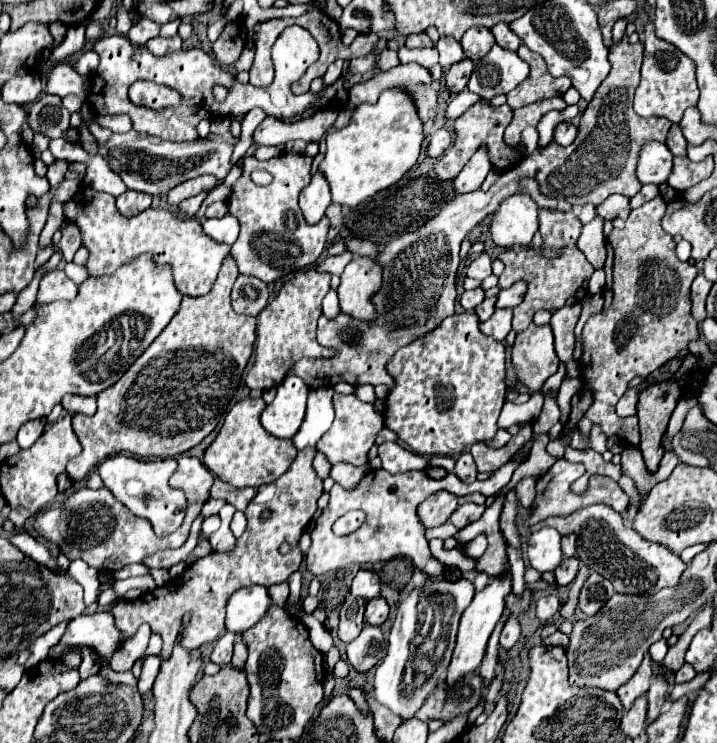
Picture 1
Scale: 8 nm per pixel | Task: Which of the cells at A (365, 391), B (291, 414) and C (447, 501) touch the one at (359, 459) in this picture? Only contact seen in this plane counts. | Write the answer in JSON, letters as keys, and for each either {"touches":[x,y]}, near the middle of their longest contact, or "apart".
{"A":{"touches":[362,400]},"B":"apart","C":"apart"}

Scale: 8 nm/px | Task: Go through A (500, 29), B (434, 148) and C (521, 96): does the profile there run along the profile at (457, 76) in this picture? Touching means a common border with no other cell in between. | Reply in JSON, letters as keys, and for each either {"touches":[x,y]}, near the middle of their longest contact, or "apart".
{"A":"apart","B":"apart","C":"apart"}

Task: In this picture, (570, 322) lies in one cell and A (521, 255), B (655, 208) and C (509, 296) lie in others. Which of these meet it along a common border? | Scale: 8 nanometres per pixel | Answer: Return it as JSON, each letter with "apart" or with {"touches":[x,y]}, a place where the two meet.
{"A":{"touches":[566,305]},"B":{"touches":[580,367]},"C":"apart"}

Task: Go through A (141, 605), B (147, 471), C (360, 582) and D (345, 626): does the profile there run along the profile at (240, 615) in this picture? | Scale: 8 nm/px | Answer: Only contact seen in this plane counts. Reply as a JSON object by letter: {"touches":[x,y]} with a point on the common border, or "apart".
{"A":{"touches":[230,595]},"B":"apart","C":"apart","D":"apart"}

